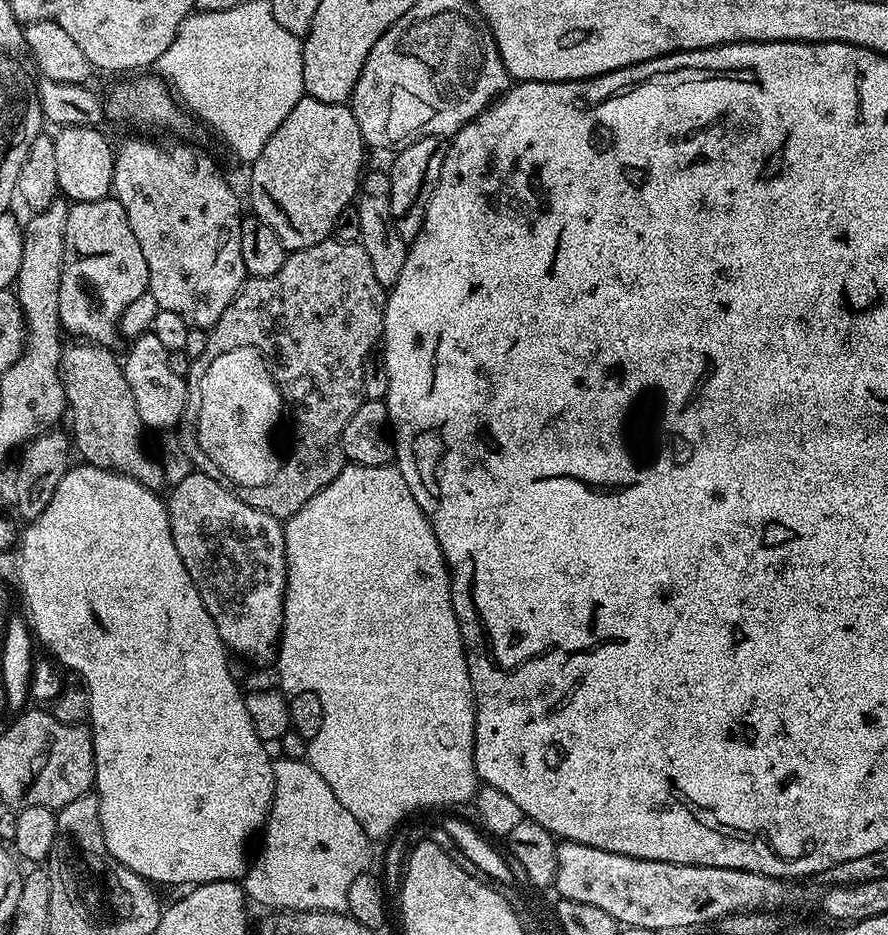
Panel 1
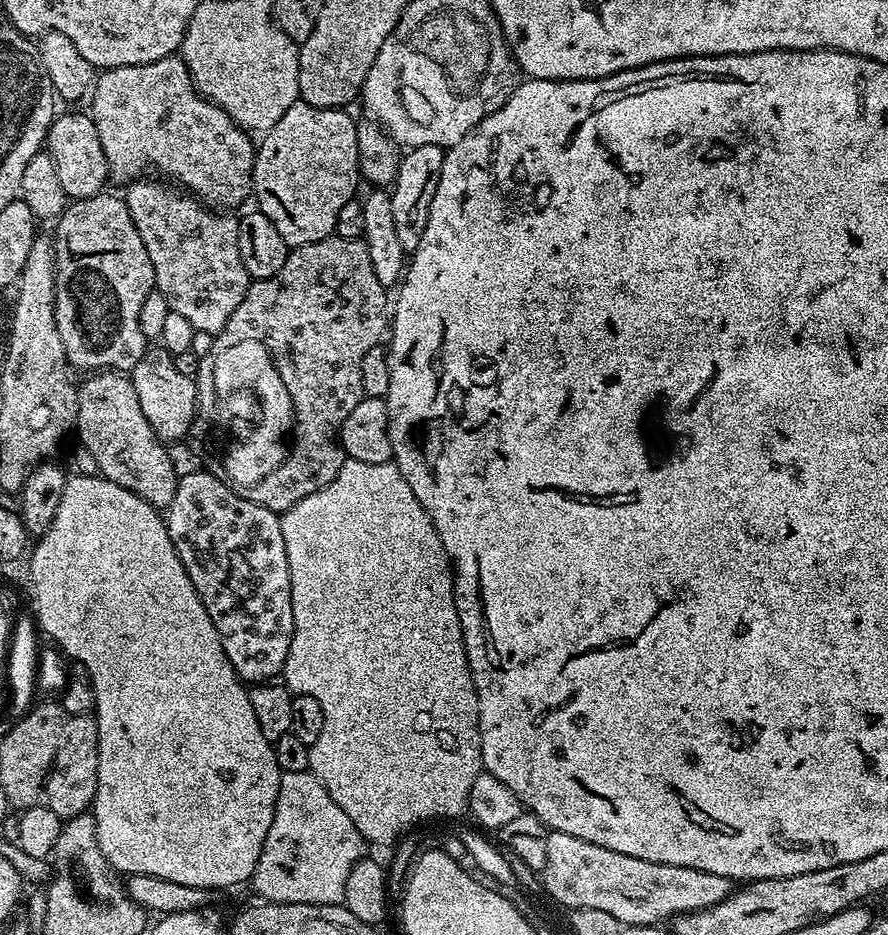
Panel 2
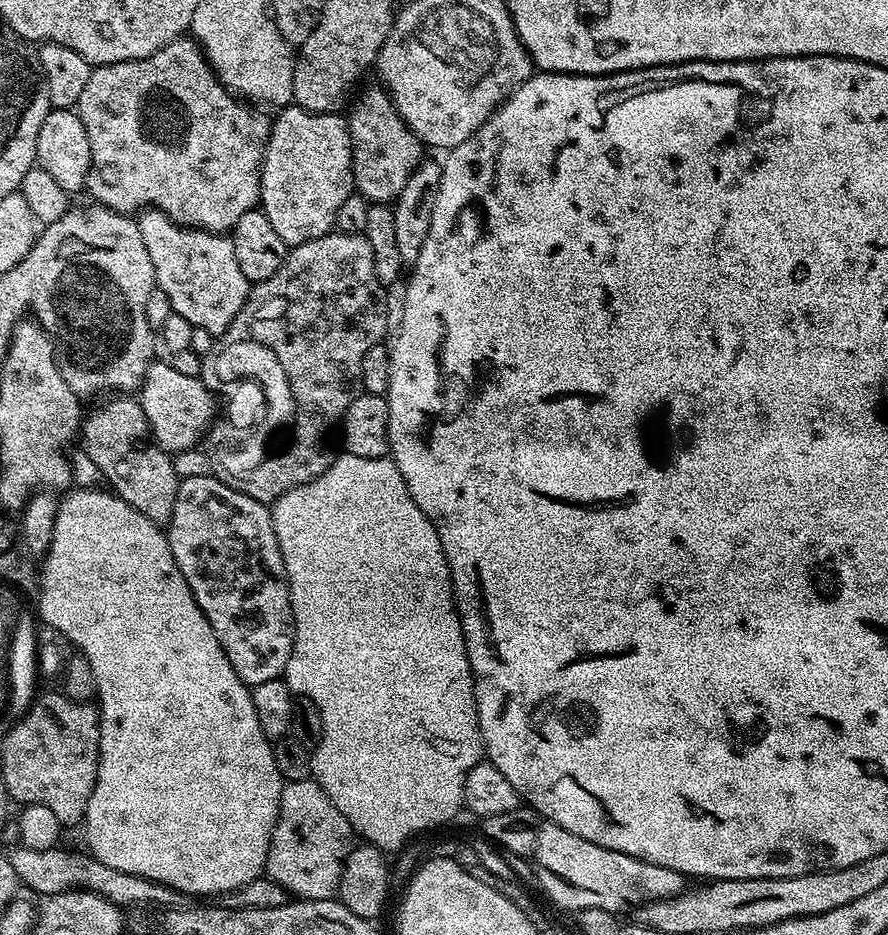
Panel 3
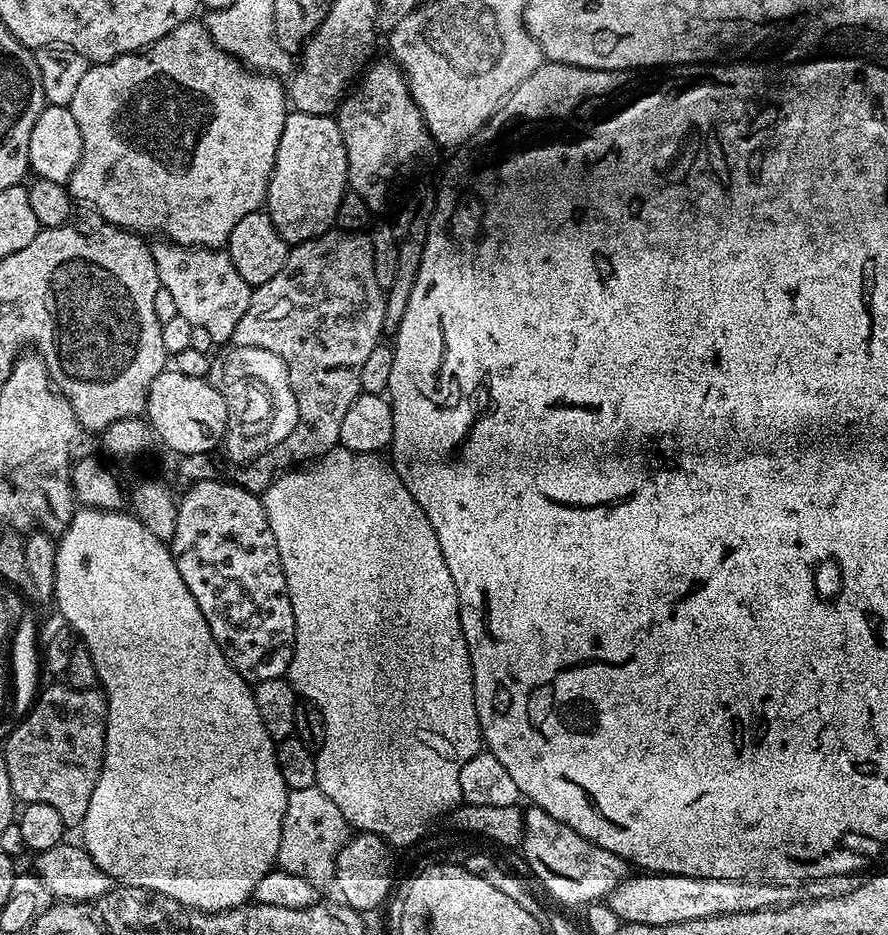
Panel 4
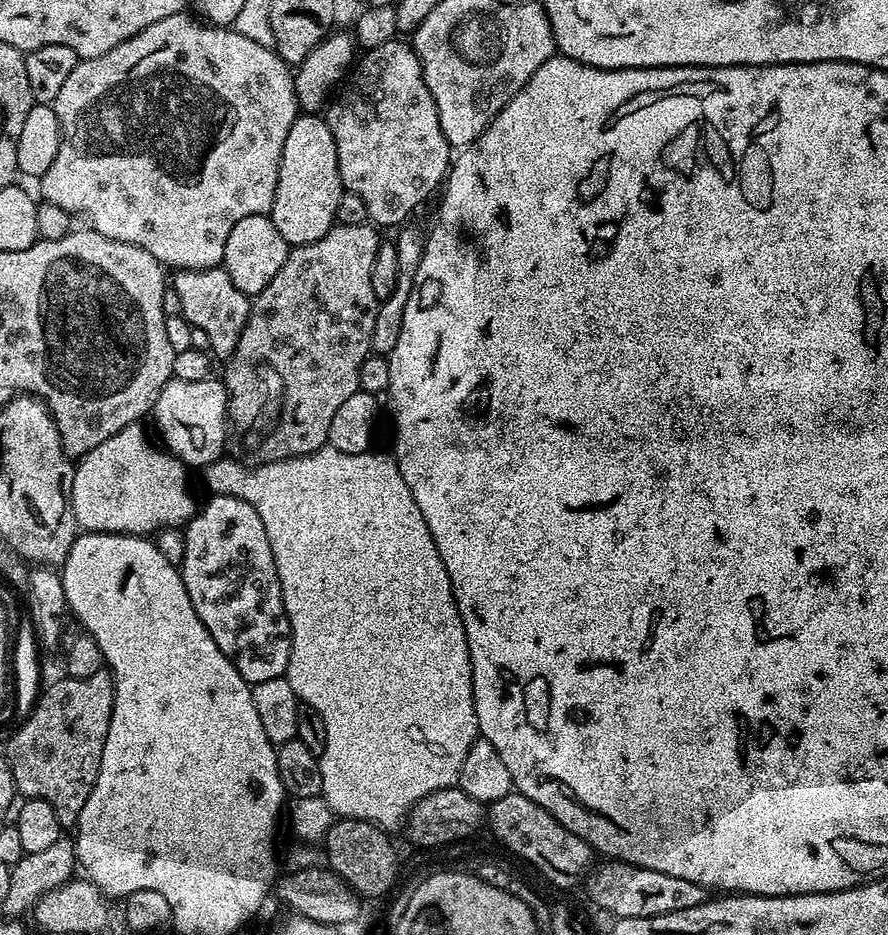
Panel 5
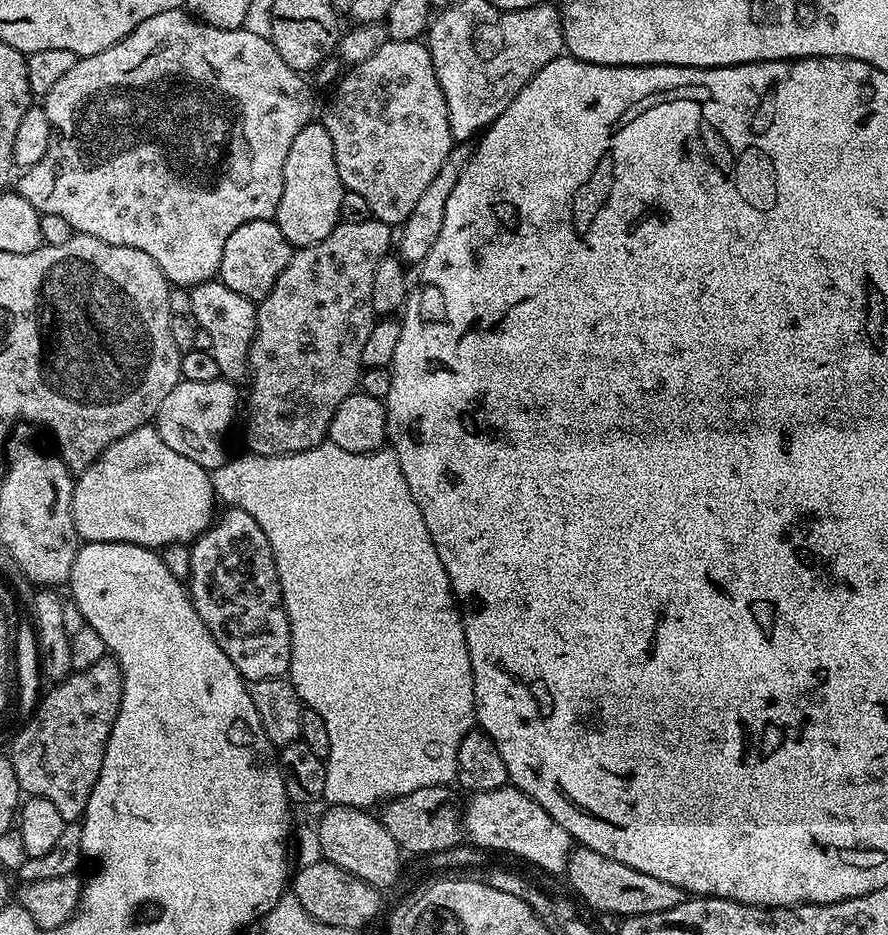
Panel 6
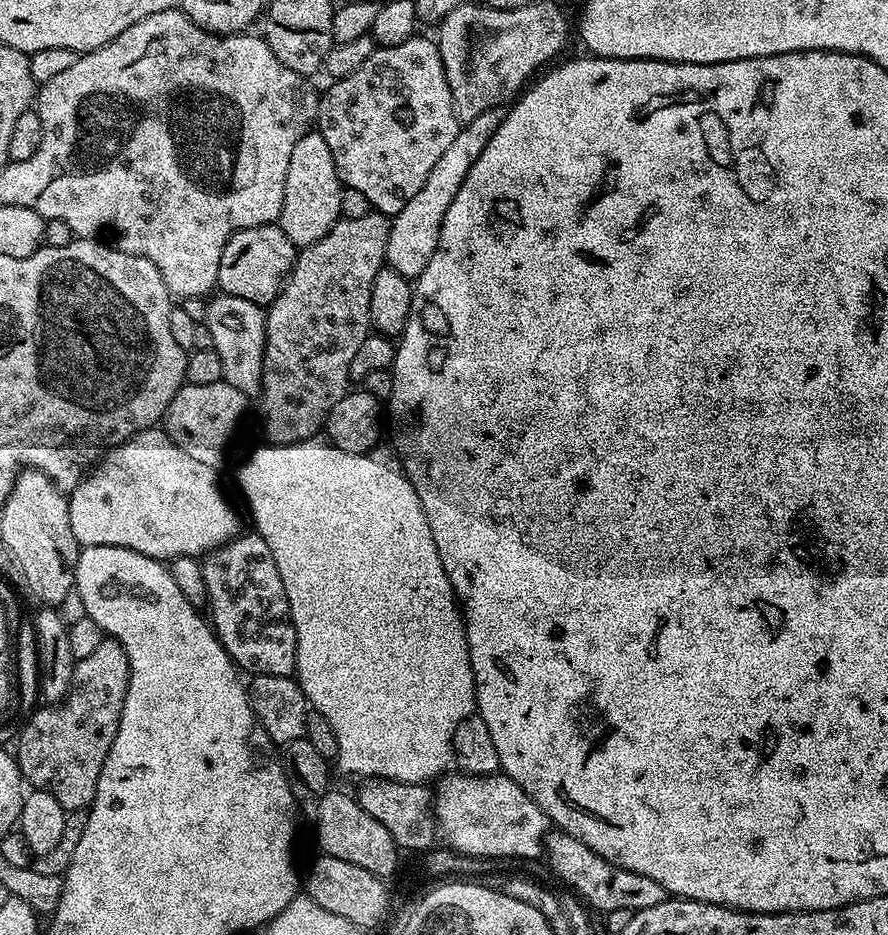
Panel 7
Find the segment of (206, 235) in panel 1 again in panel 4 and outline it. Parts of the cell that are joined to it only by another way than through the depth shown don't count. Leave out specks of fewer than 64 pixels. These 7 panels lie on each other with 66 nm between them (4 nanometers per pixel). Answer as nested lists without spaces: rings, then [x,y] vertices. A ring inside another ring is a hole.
[[[159,242],[152,244],[150,251],[160,279],[160,287],[170,290],[174,297],[174,306],[178,306],[178,316],[186,318],[192,327],[206,330],[210,334],[213,345],[227,345],[234,334],[234,326],[242,322],[242,314],[250,306],[250,298],[254,291],[253,285],[248,284],[238,270],[234,270],[234,262],[228,257],[227,251],[215,248],[181,248],[180,245],[171,242]]]

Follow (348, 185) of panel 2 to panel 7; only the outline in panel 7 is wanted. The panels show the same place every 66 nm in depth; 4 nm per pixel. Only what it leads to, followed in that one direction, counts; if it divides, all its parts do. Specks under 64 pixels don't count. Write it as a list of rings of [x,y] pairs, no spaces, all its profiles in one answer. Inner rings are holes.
[[[309,130],[305,136],[298,138],[298,146],[294,146],[294,154],[290,154],[290,170],[286,170],[286,190],[282,198],[282,210],[278,221],[279,228],[297,249],[318,242],[330,231],[337,220],[341,219],[341,191],[340,175],[334,166],[334,154],[330,154],[330,146],[326,146],[326,138],[322,138],[319,130]]]

